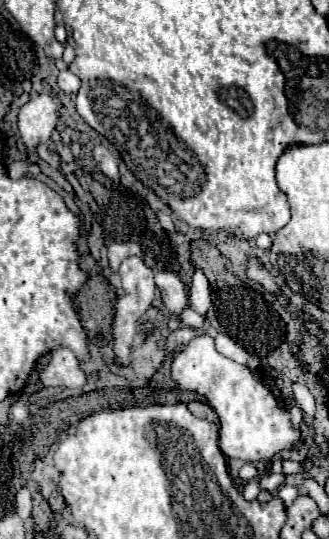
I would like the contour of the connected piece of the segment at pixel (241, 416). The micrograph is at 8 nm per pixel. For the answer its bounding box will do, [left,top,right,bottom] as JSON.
[172,335,298,461]

